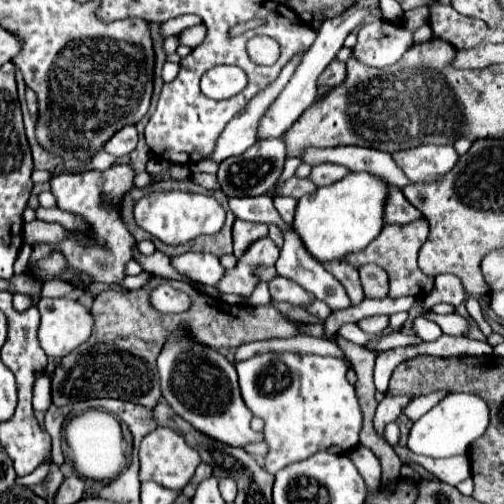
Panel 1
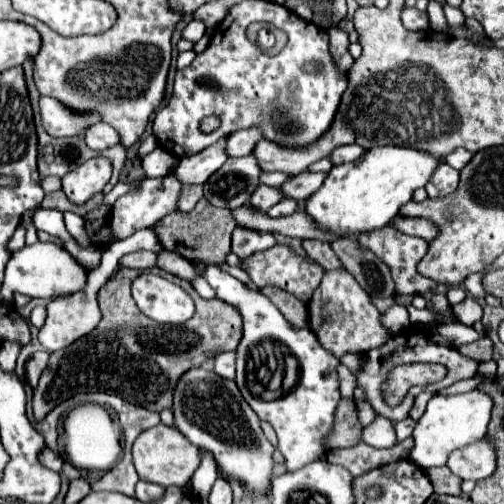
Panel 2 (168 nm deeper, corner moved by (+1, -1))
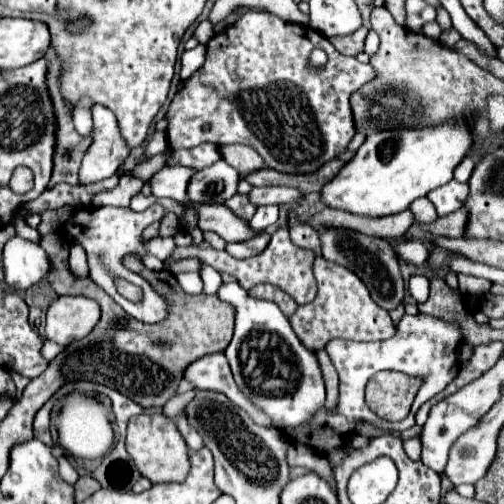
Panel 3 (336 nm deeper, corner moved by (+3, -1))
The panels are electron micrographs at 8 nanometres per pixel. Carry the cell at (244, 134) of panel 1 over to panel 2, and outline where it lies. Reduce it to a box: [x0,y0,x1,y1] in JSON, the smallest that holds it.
[174,137,228,185]

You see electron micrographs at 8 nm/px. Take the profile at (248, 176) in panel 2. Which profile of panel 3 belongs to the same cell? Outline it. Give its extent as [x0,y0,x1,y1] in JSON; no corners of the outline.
[188,161,240,203]

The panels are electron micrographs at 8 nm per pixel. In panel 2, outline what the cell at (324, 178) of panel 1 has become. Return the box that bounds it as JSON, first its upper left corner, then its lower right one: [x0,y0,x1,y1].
[280,171,326,201]

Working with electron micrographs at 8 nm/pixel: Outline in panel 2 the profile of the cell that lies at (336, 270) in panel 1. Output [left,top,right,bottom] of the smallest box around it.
[302,239,342,271]

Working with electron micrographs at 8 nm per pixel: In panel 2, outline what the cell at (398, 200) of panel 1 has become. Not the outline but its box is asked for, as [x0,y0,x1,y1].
[392,217,438,241]

